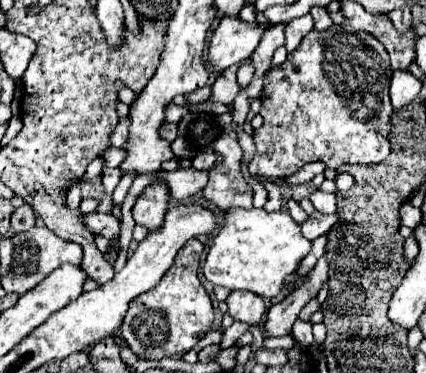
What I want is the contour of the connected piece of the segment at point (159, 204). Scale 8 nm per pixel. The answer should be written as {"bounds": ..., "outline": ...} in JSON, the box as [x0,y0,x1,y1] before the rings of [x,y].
{"bounds":[134,183,168,231],"outline":[[[152,183],[144,189],[144,193],[134,203],[134,221],[144,225],[148,231],[158,231],[164,223],[164,215],[168,211],[168,187],[166,183]]]}

